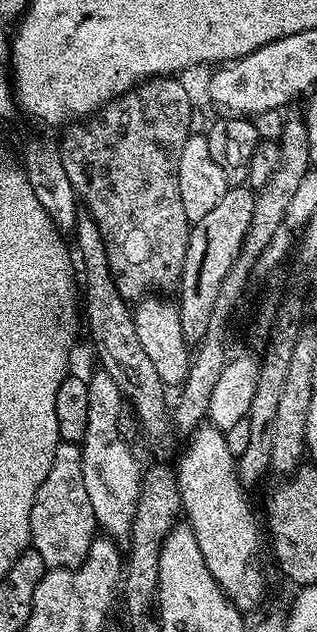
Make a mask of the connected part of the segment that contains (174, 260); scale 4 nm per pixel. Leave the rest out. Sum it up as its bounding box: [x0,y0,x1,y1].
[59,75,193,302]

